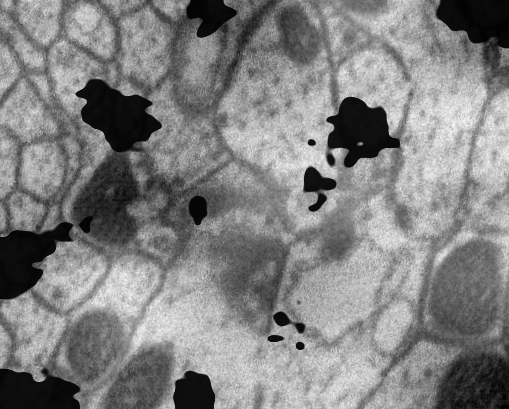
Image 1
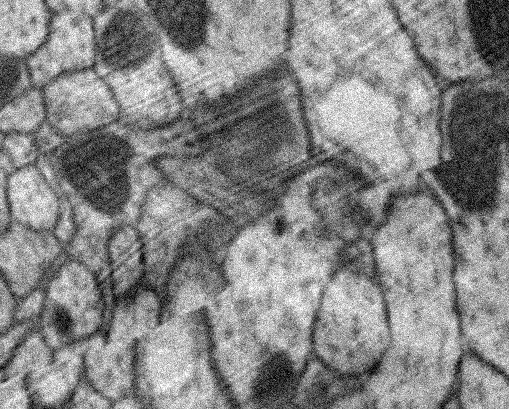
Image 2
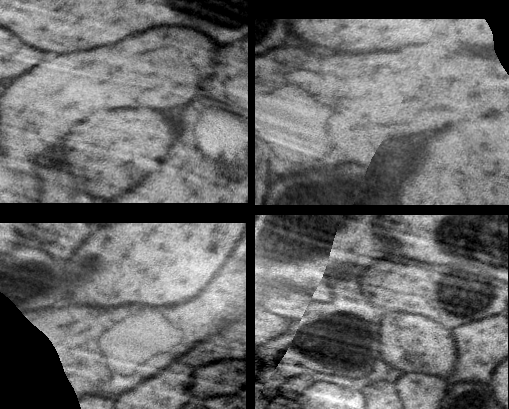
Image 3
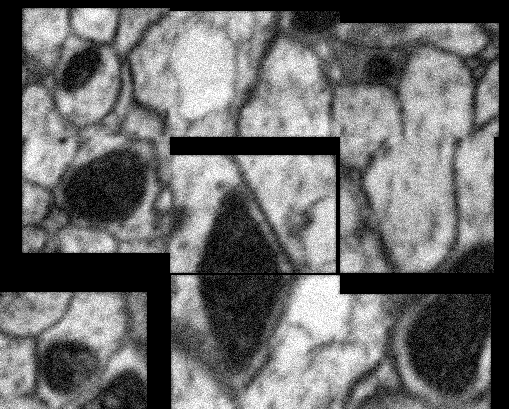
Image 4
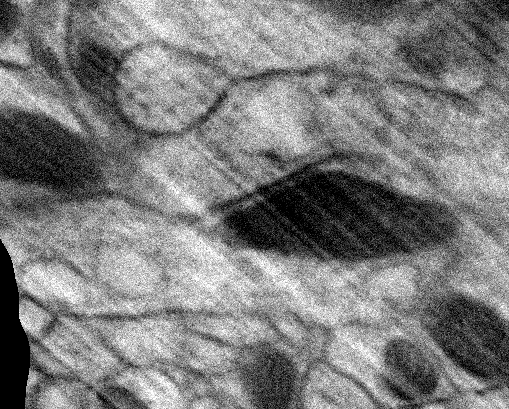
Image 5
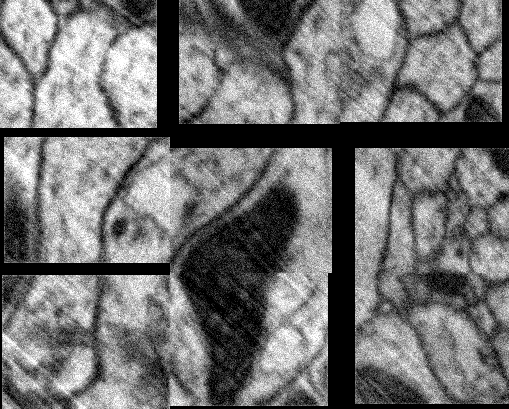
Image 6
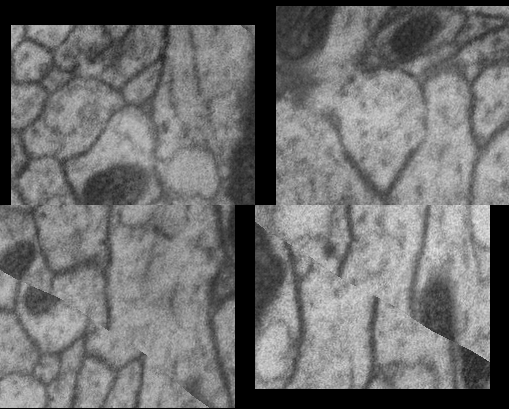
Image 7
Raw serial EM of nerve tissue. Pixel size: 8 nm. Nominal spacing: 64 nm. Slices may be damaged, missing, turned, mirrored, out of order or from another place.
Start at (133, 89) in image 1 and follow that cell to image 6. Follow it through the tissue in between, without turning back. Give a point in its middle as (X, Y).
(427, 214)

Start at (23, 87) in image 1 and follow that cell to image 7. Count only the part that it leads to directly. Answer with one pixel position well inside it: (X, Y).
(13, 351)

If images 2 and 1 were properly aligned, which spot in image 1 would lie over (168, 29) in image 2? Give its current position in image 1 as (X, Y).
(131, 364)

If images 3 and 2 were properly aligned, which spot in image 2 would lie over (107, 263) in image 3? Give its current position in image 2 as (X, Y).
(274, 348)

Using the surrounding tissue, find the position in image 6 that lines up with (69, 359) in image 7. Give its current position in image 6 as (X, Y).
(461, 211)

